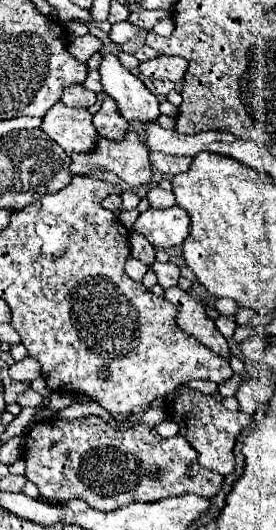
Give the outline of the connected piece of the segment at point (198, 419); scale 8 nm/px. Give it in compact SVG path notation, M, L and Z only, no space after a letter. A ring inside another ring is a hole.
M186 386L178 388L178 398L168 406L168 414L172 418L178 416L180 436L184 436L192 448L198 452L200 464L204 468L210 468L212 472L218 472L222 476L228 476L234 472L234 444L236 436L250 426L252 416L244 412L230 412L226 410L214 396L202 394L198 390L190 390Z

